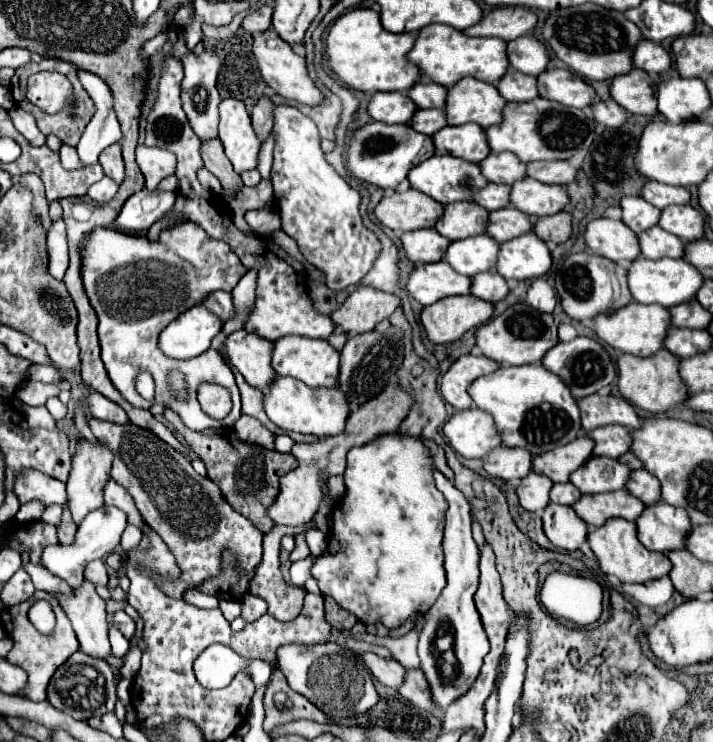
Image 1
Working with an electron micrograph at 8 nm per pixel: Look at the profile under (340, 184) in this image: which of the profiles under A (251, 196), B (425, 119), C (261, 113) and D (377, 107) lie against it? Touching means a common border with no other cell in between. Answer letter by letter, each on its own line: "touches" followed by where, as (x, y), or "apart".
A: touches (272, 191)
B: apart
C: touches (273, 117)
D: apart

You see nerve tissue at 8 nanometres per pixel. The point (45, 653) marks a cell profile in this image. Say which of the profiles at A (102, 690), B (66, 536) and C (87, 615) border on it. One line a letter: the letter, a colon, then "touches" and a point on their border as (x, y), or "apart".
A: touches (55, 670)
B: apart
C: touches (69, 620)

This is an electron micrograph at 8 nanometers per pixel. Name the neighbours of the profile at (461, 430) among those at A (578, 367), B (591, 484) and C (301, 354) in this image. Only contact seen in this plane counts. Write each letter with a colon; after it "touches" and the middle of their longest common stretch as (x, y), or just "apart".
A: apart
B: apart
C: apart

